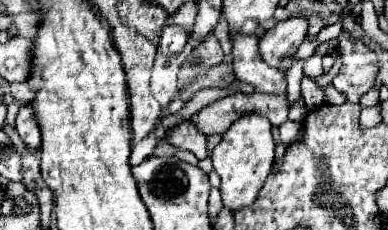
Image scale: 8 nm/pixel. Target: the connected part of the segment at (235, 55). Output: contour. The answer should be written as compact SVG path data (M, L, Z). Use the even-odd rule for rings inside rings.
M234 32L232 36L232 64L236 78L252 84L258 92L286 92L286 76L282 70L274 70L260 58L260 36Z

